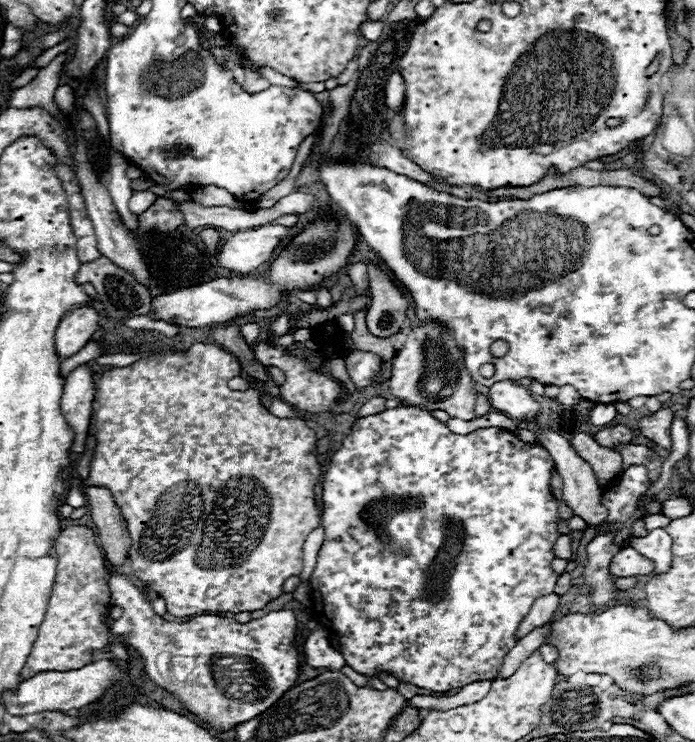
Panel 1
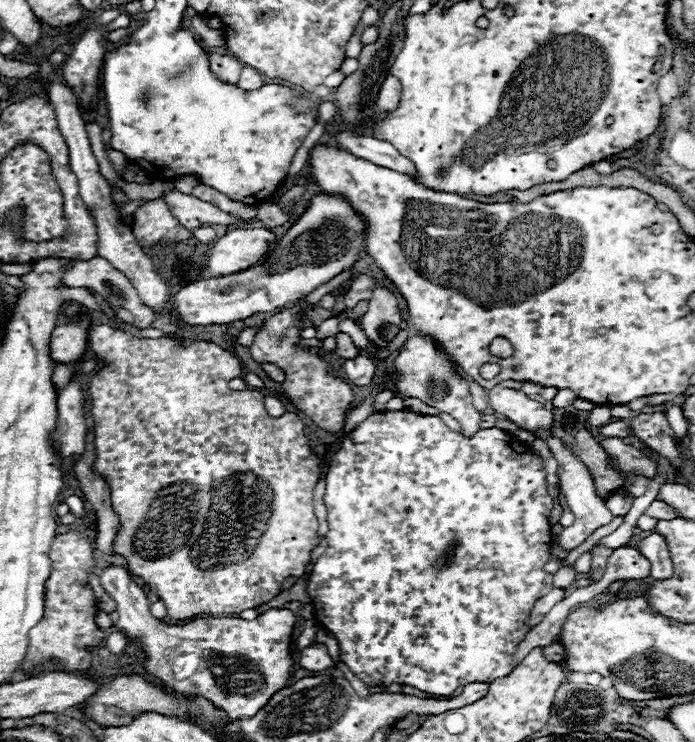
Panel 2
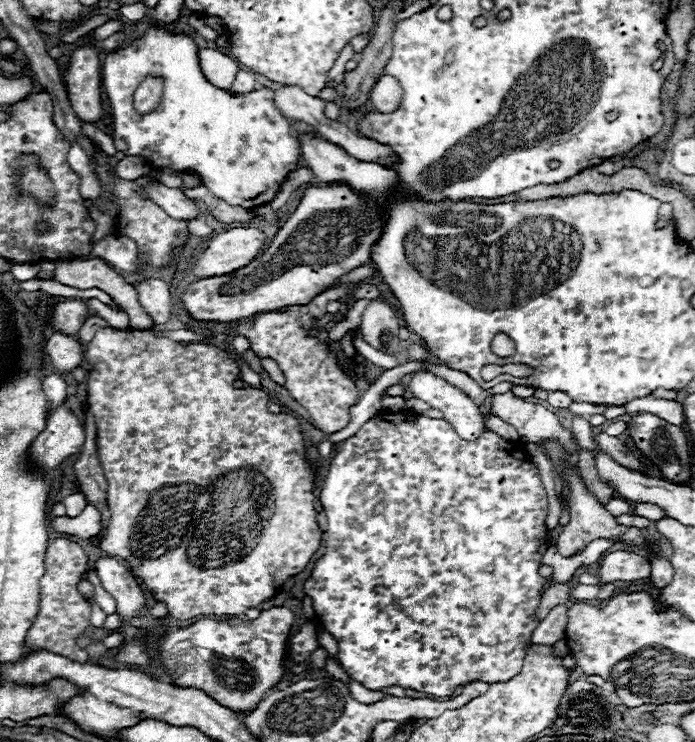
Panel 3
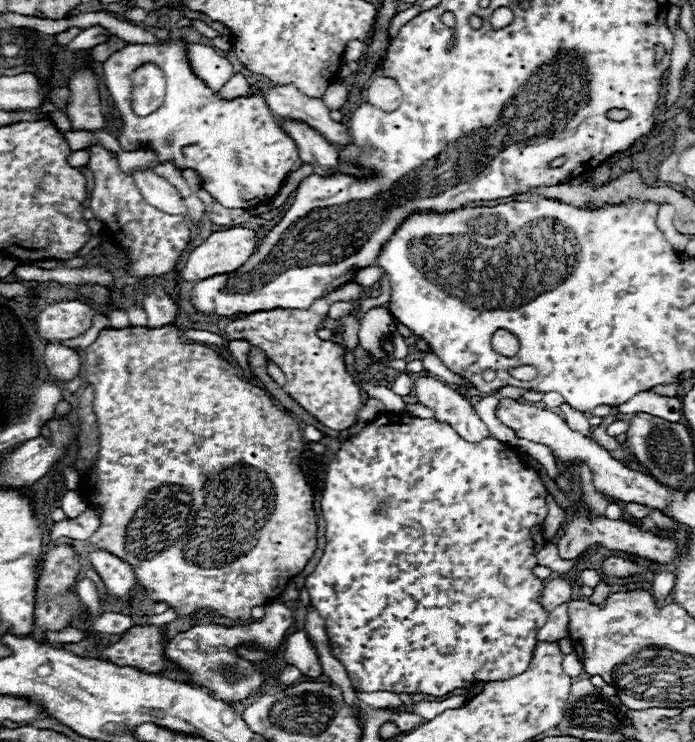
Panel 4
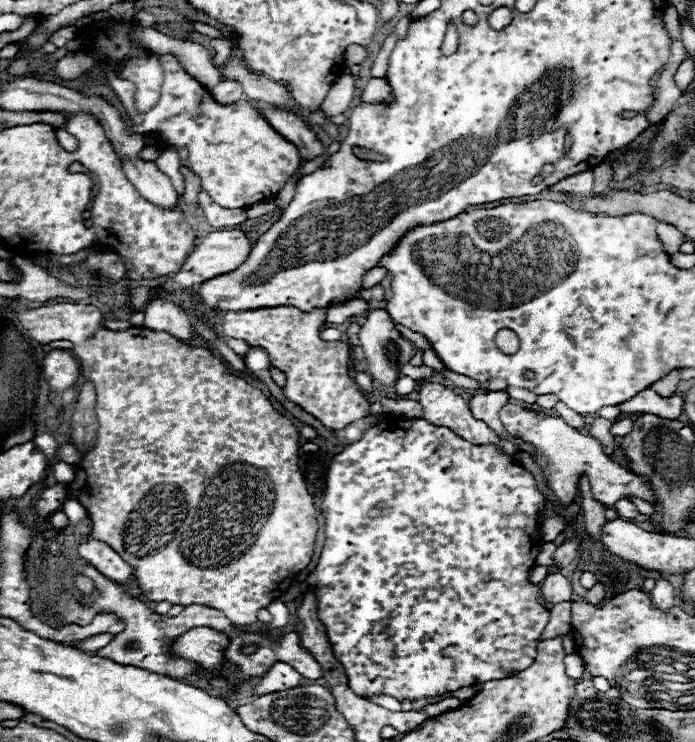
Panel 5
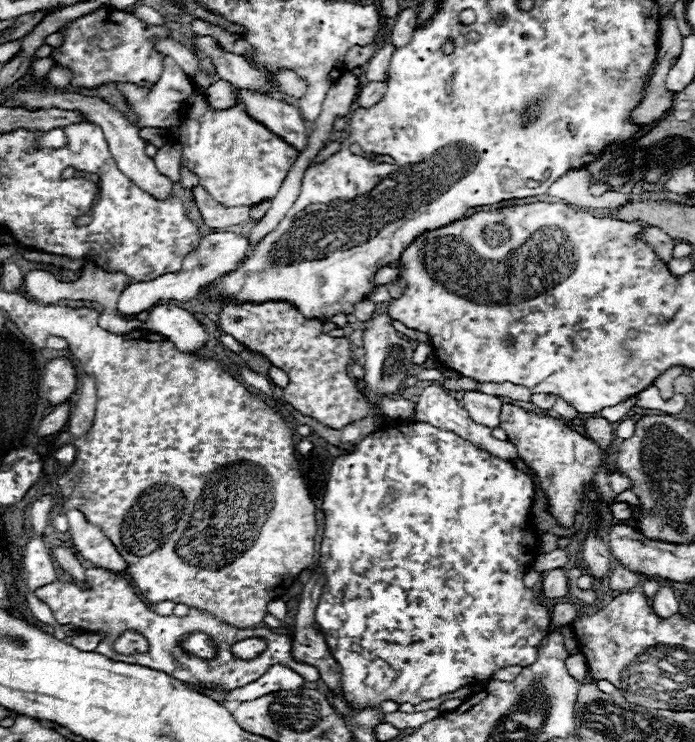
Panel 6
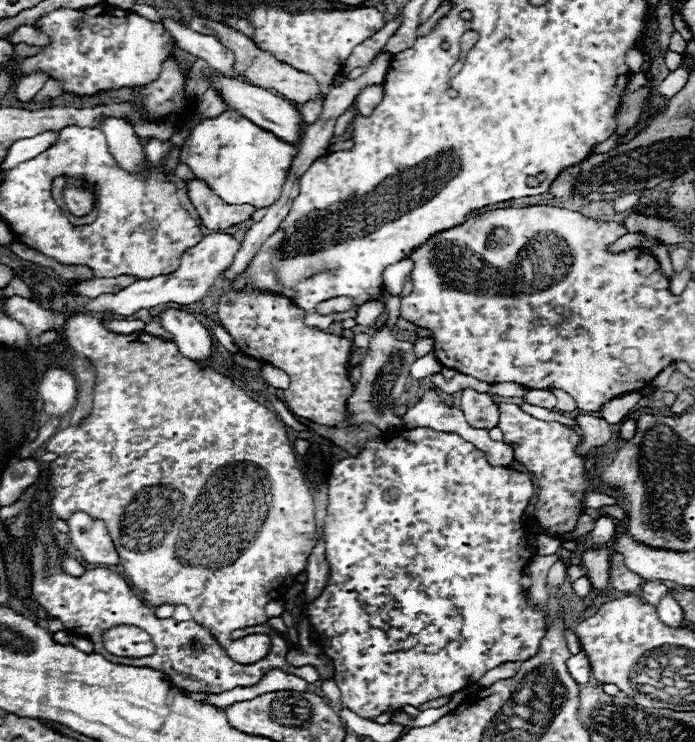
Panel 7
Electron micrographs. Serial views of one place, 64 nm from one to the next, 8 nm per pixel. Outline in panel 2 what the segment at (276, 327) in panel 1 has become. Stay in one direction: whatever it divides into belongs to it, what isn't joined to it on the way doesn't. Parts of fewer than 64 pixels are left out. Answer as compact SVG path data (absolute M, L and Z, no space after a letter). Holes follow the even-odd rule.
M298 306L288 308L280 314L274 314L272 318L268 318L262 324L262 328L258 330L254 344L250 346L252 358L256 362L272 362L280 370L284 370L286 380L282 384L282 392L286 394L286 398L298 410L308 414L316 426L320 426L328 432L338 432L344 426L344 414L348 410L348 404L352 402L350 384L336 378L332 374L332 366L328 362L324 362L320 356L308 354L306 348L296 346L296 342L300 340L298 322L300 322L300 308Z

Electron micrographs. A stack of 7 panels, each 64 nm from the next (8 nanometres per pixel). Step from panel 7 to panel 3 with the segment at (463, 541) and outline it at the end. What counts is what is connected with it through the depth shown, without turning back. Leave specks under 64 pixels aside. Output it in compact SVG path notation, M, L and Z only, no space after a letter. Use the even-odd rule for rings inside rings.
M380 412L354 436L344 440L330 462L320 502L328 518L328 530L324 534L326 552L316 560L312 574L304 584L304 592L312 598L320 626L338 640L338 660L352 680L360 682L368 690L402 686L434 696L450 696L458 686L470 684L472 680L492 684L510 680L516 672L520 672L528 652L528 640L538 624L534 614L550 582L550 578L538 574L542 556L548 550L548 496L542 486L538 466L528 460L520 442L508 442L490 430L484 430L476 440L464 440L446 420L418 416L412 412Z

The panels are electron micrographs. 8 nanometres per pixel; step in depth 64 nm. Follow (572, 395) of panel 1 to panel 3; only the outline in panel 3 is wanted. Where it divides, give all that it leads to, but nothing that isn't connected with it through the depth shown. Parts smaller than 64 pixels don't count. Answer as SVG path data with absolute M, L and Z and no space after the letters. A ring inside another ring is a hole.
M552 392L546 400L552 408L568 408L572 404L572 398L566 392Z

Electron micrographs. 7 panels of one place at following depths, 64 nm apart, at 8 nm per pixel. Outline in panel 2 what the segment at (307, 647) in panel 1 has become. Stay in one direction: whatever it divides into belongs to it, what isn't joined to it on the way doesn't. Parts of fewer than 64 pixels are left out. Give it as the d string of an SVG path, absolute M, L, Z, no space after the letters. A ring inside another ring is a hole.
M314 642L300 652L300 666L306 670L326 670L326 668L334 668L336 664L330 658L328 648L320 642Z

